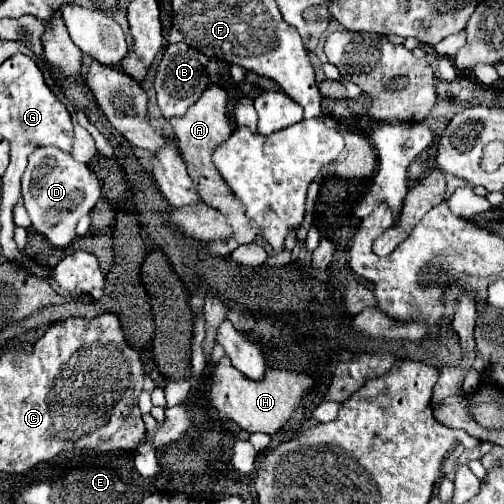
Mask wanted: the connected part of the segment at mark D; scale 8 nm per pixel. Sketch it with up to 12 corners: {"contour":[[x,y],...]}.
{"contour":[[55,147],[29,157],[23,201],[33,227],[67,247],[101,185]]}

